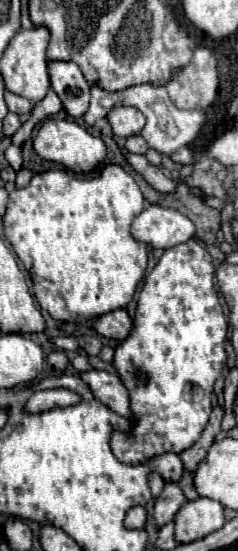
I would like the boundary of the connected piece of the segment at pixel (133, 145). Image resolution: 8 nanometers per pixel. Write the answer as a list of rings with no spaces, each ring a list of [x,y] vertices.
[[[131,135],[123,141],[123,149],[129,151],[129,153],[139,153],[139,155],[145,155],[145,151],[149,149],[145,139],[141,135]]]

